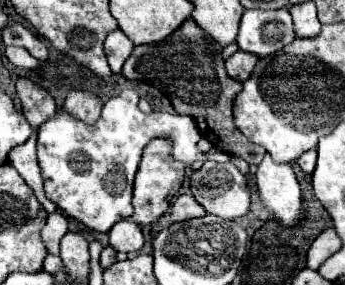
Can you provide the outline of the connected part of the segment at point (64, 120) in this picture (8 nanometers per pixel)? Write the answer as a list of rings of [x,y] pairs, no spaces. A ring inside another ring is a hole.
[[[128,89],[104,105],[102,115],[92,129],[86,127],[86,123],[78,123],[78,119],[70,119],[62,109],[38,129],[38,165],[46,197],[56,203],[60,211],[78,219],[88,229],[100,233],[110,231],[114,223],[132,217],[132,183],[142,149],[150,139],[162,135],[172,141],[172,155],[186,165],[206,159],[230,159],[230,155],[216,147],[208,153],[198,151],[196,143],[200,141],[200,131],[192,117],[160,111],[146,115],[138,109],[138,93]],[[80,151],[84,155],[80,155]]]

